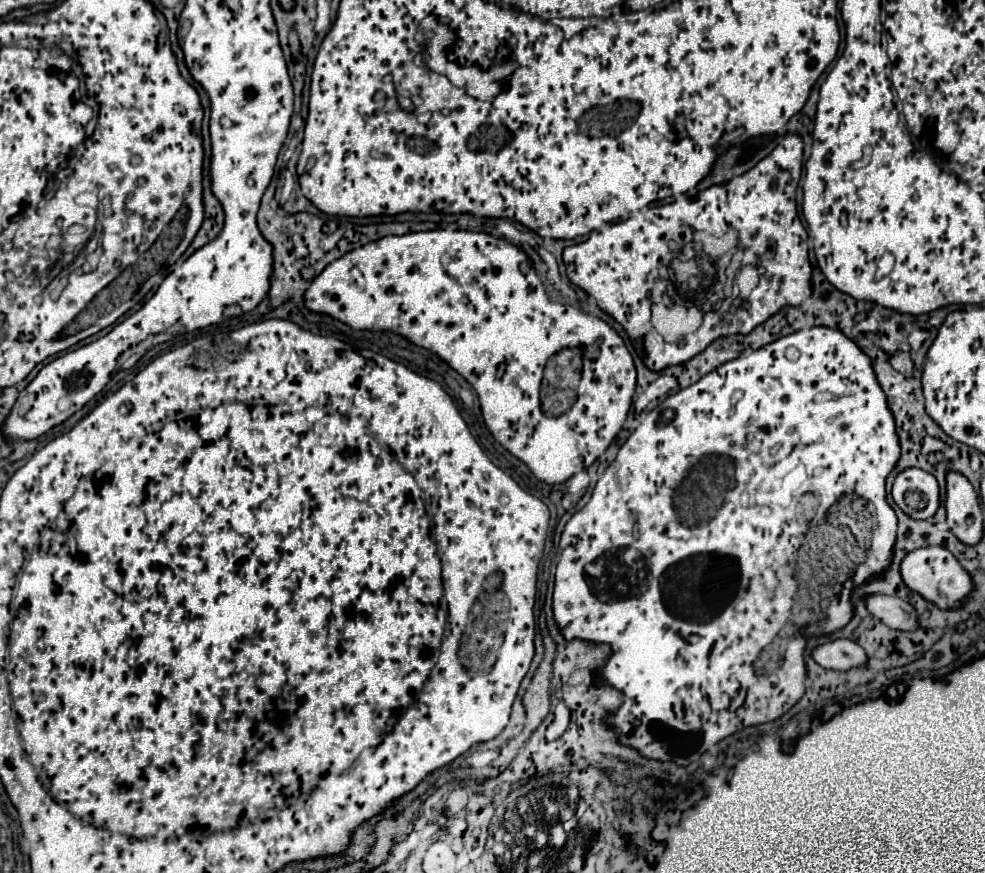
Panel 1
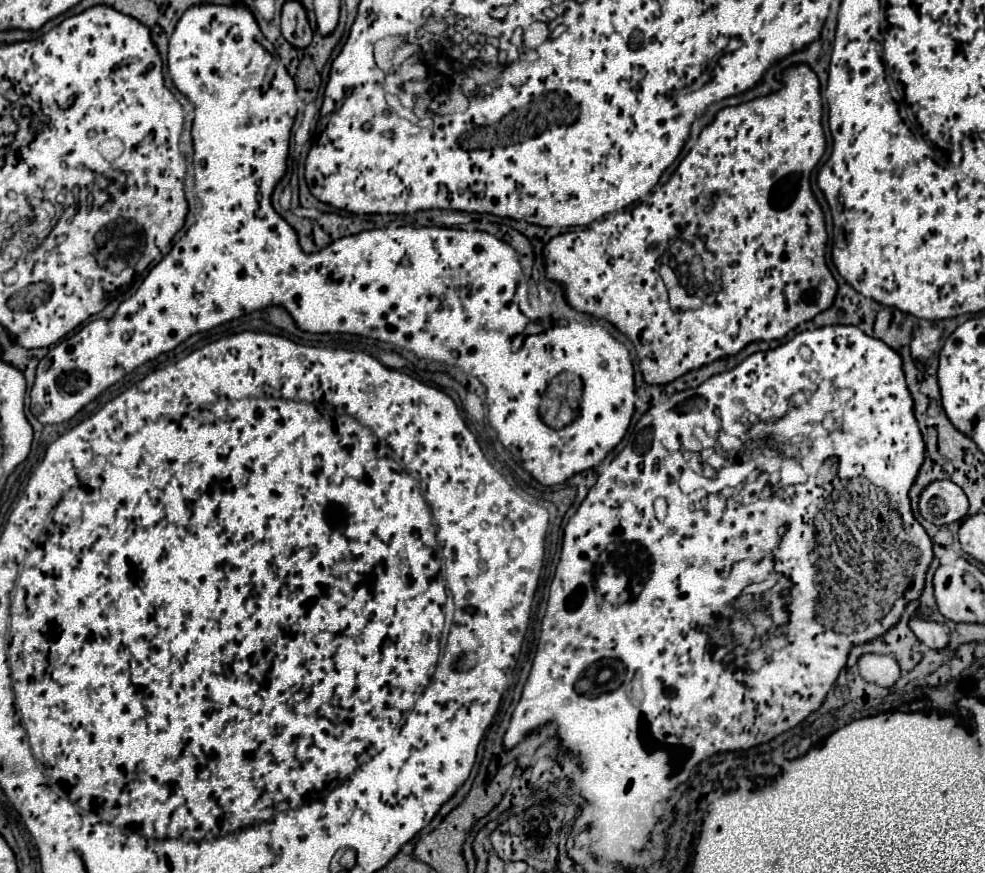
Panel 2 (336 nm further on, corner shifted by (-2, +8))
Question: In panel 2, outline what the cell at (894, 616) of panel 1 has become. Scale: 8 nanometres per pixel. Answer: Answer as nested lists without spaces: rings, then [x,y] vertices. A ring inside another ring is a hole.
[[[914,618],[914,620],[910,620],[910,628],[926,648],[944,650],[950,642],[950,636],[946,634],[944,626],[938,624],[938,622],[930,622],[930,620],[924,620],[924,618]]]

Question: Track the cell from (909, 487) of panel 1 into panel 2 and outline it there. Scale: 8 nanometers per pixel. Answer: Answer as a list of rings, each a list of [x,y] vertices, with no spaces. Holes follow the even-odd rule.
[[[950,480],[932,482],[920,496],[920,514],[936,526],[946,526],[968,514],[968,498]]]

